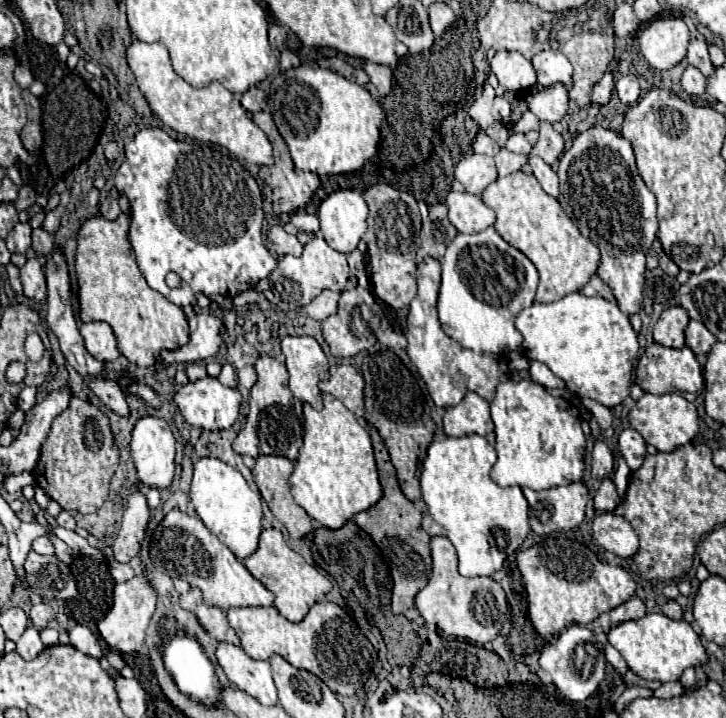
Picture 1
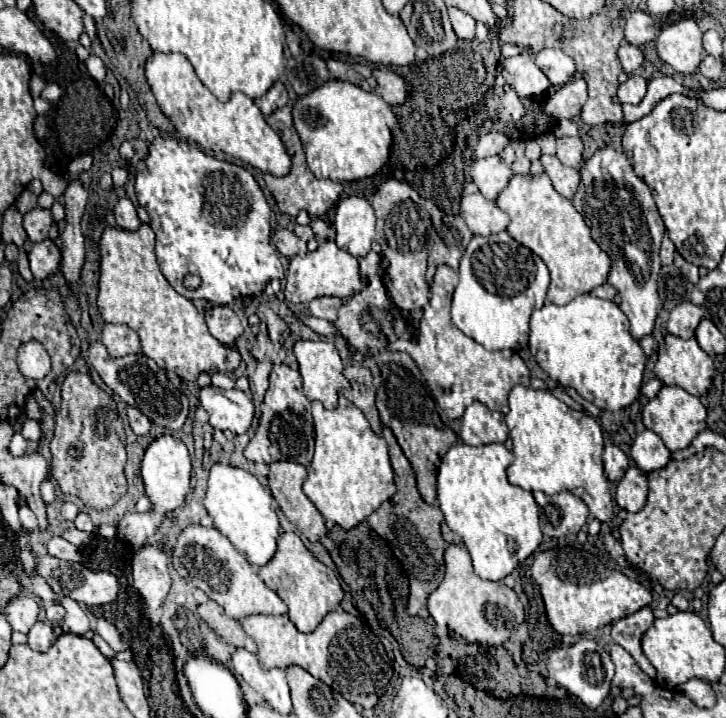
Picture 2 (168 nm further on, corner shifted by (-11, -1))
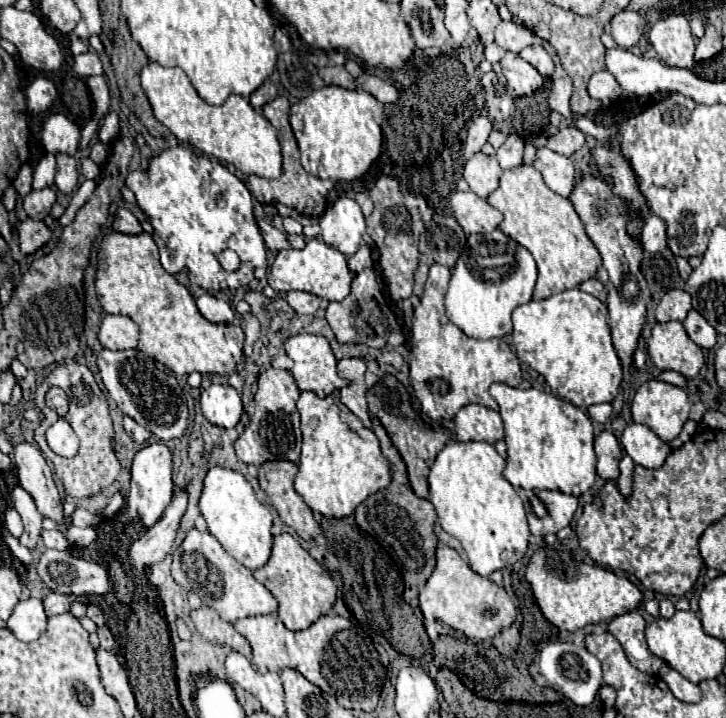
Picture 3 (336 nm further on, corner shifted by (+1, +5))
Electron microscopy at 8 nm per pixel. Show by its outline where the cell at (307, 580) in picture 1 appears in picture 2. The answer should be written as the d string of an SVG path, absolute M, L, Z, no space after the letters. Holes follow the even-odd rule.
M286 531L280 535L278 539L278 549L274 553L274 557L260 567L260 577L262 581L274 589L282 601L288 605L288 615L290 621L302 631L302 633L310 633L316 629L316 625L322 621L322 617L328 611L338 609L344 591L340 585L339 577L336 577L336 571L326 567L324 563L320 563L300 541L300 537L294 531Z

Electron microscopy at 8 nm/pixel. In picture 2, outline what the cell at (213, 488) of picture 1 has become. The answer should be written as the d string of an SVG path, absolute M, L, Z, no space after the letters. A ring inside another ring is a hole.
M224 463L212 465L204 507L214 519L214 527L226 535L250 563L262 567L272 559L276 551L276 539L280 535L280 525L276 511L272 509L272 493L260 485L252 473Z

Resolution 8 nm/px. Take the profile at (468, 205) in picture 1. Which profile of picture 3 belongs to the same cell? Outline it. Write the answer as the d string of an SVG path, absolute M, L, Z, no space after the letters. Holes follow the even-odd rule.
M454 191L450 197L452 213L466 235L490 233L502 223L502 213L472 191Z

